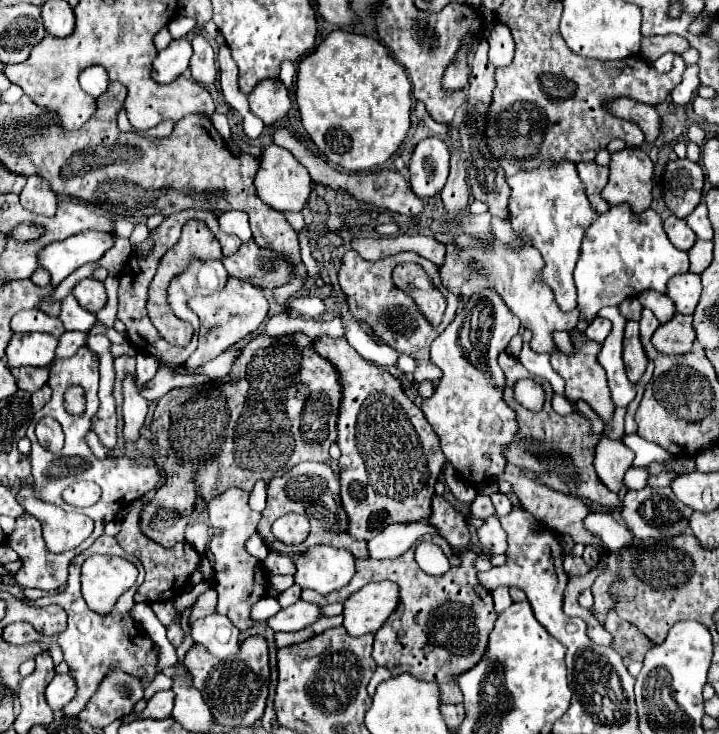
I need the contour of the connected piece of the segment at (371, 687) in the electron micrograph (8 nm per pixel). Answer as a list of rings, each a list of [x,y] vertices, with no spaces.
[[[378,666],[372,676],[367,687],[368,694],[373,697],[376,692],[377,686],[392,676],[391,672],[386,667]]]

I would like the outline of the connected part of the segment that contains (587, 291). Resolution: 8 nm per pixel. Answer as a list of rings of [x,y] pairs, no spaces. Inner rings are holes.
[[[628,205],[610,207],[598,215],[582,239],[580,261],[574,271],[580,317],[592,321],[600,307],[620,305],[626,297],[634,297],[646,289],[664,293],[668,279],[686,271],[688,255],[672,247],[656,211],[648,209],[642,215],[634,215]]]

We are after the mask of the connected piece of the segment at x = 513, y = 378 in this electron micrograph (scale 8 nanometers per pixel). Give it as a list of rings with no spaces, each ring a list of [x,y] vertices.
[[[502,351],[502,353],[500,353],[498,363],[500,363],[500,367],[502,367],[504,375],[506,375],[506,385],[510,387],[510,393],[512,393],[512,387],[514,387],[514,383],[516,383],[516,381],[526,379],[526,377],[536,379],[532,373],[528,373],[528,371],[526,371],[526,367],[524,367],[516,357],[508,355],[506,351]]]

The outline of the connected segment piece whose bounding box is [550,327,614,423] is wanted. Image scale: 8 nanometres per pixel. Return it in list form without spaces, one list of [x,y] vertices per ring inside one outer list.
[[[574,327],[568,335],[570,335],[570,341],[572,341],[576,353],[574,353],[574,355],[566,355],[566,353],[562,353],[560,349],[556,349],[556,351],[550,355],[550,363],[552,363],[554,371],[560,373],[562,379],[566,381],[566,397],[568,397],[570,401],[578,401],[578,399],[586,401],[586,403],[598,413],[598,417],[600,417],[604,423],[608,423],[608,419],[612,419],[612,413],[614,413],[614,405],[612,405],[612,399],[610,399],[610,395],[608,395],[610,391],[608,391],[608,385],[606,385],[604,369],[600,367],[600,363],[598,363],[598,359],[596,359],[596,355],[598,355],[602,343],[596,343],[596,341],[588,339],[588,337],[586,337],[582,331],[578,331],[576,327]]]

